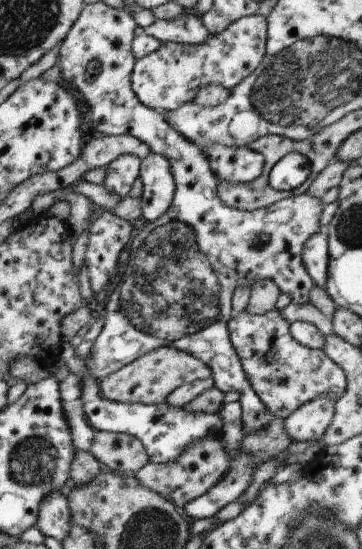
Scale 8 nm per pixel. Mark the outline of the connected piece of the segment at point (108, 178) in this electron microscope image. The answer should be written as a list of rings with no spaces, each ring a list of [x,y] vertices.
[[[120,154],[115,161],[105,166],[105,187],[115,193],[117,197],[127,197],[131,191],[135,179],[140,173],[141,160],[137,155]]]

